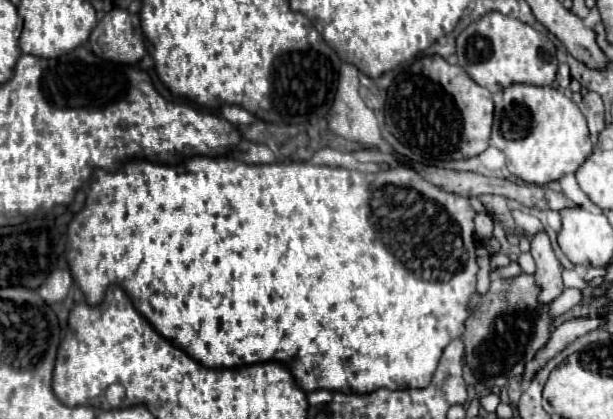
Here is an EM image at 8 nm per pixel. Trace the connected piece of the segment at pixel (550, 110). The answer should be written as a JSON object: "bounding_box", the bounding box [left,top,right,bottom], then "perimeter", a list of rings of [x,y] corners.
{"bounding_box":[491,86,593,186],"perimeter":[[[507,86],[503,100],[495,106],[491,146],[505,154],[515,178],[539,186],[577,172],[593,152],[583,112],[569,96],[551,86]]]}

